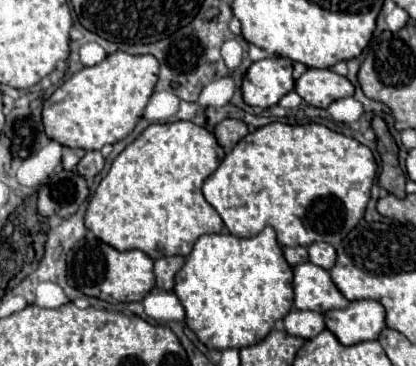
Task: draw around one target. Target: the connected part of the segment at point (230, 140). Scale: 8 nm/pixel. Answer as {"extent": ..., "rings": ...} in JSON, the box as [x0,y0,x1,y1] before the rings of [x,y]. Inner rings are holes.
{"extent":[214,119,248,151],"rings":[[[226,119],[226,121],[220,121],[214,129],[214,135],[218,139],[218,143],[226,149],[226,151],[232,151],[232,147],[244,139],[248,135],[248,125],[240,119]]]}

